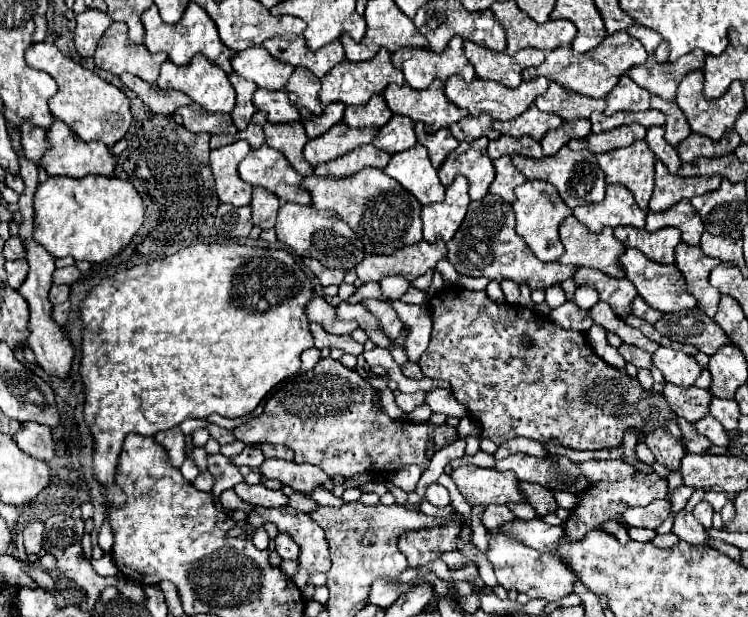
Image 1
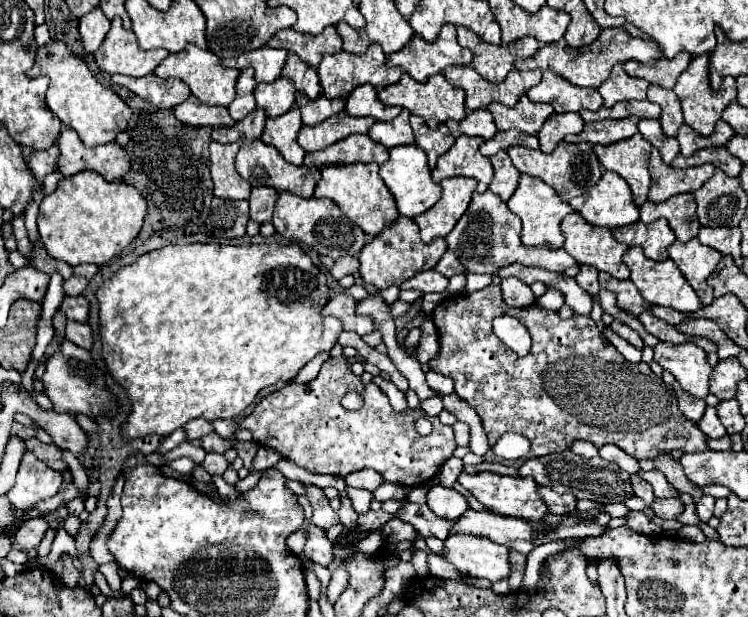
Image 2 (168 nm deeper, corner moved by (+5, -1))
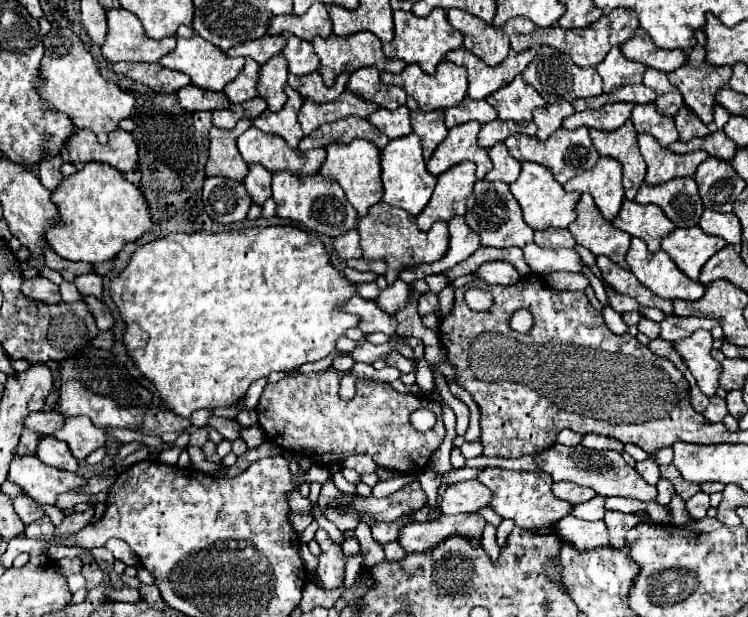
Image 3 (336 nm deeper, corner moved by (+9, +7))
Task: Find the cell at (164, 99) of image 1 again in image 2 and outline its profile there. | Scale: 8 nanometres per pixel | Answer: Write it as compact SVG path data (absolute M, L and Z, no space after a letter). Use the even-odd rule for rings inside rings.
M114 74L112 82L132 90L136 96L156 104L158 108L174 108L174 106L182 104L190 96L190 88L186 86L186 82L182 82L178 78L162 80L156 74L142 76L142 78Z

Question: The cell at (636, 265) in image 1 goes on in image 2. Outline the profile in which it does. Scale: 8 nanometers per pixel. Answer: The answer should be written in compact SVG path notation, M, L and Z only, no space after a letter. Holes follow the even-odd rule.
M630 248L626 254L624 254L624 262L626 266L630 268L630 280L634 282L634 286L640 290L640 294L644 296L644 300L648 300L650 304L656 304L656 306L670 306L678 312L696 312L698 308L702 308L702 302L700 298L696 296L696 292L688 286L686 278L682 276L682 272L678 270L678 266L674 264L672 258L666 258L662 262L656 262L656 260L650 260L644 256L644 252L640 248Z

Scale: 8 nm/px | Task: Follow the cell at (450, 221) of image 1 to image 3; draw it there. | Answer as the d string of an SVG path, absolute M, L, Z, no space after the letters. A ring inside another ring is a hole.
M462 162L440 174L434 194L426 204L426 210L416 216L418 228L422 232L428 232L430 226L438 220L448 222L454 216L464 216L466 198L470 196L474 182L476 174L472 162Z

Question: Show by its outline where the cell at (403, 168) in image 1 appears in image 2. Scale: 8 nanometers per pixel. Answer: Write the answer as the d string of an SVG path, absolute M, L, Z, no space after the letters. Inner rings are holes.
M414 144L390 148L390 158L380 166L380 176L382 176L384 184L388 186L388 190L392 192L392 196L396 200L396 208L402 216L416 218L416 216L424 214L426 210L430 210L440 200L440 192L442 192L440 184L436 184L430 178L426 154Z

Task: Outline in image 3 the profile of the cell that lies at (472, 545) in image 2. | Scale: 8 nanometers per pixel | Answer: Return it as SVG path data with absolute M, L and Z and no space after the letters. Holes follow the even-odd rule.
M456 514L456 516L440 516L434 522L410 522L400 530L398 542L404 546L408 554L412 552L430 552L440 542L450 536L468 536L470 544L480 546L482 530L486 520L478 514Z

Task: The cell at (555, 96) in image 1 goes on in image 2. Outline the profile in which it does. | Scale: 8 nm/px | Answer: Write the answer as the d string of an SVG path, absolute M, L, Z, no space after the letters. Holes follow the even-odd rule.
M546 70L542 74L540 84L530 88L526 96L532 102L546 102L552 104L558 114L562 112L578 112L580 108L588 110L600 110L602 108L602 96L596 90L570 86L566 78L558 78L558 74Z

